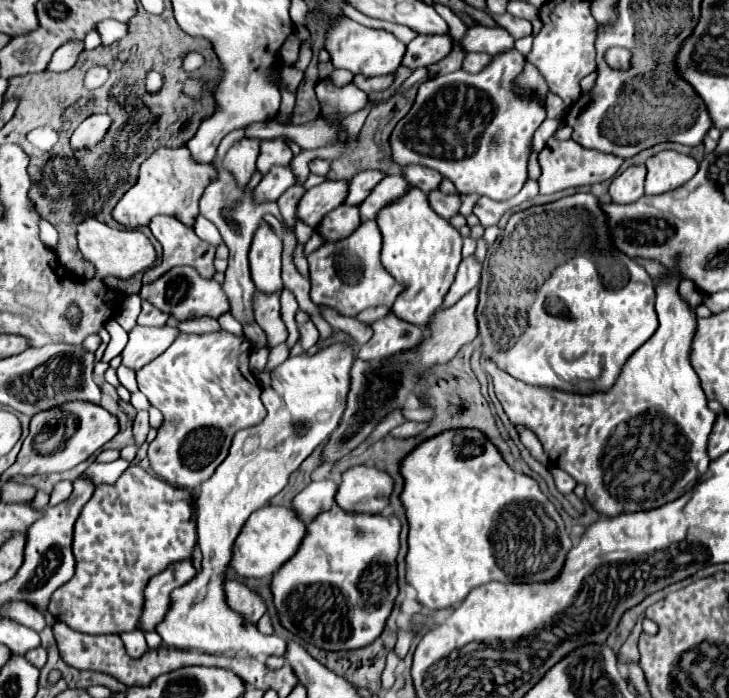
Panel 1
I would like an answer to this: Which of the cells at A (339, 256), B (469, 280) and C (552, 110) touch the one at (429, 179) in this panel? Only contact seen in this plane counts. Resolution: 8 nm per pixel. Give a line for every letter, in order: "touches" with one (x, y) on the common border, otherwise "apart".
A: apart
B: apart
C: apart

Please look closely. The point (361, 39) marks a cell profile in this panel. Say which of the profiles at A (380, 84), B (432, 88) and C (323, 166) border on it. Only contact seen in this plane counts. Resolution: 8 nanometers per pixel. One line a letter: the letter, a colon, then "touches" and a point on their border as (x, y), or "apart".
A: touches (374, 75)
B: apart
C: apart

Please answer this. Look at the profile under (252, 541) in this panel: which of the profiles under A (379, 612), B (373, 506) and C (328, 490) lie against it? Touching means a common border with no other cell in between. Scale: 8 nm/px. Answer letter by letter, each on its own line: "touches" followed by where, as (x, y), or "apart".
A: touches (295, 552)
B: apart
C: touches (297, 515)

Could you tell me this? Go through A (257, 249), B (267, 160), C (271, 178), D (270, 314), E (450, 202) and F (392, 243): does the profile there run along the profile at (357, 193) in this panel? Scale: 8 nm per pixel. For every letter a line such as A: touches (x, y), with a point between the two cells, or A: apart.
A: apart
B: apart
C: apart
D: apart
E: apart
F: apart

